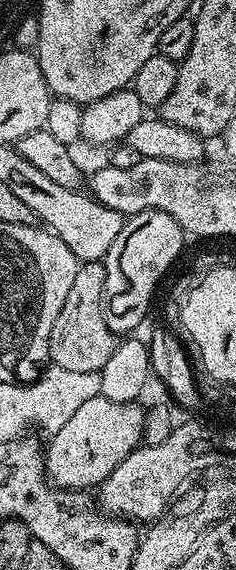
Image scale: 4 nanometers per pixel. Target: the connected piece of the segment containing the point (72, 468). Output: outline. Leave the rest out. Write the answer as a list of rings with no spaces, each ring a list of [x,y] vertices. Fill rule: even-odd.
[[[104,397],[87,400],[64,424],[59,431],[52,434],[49,439],[50,447],[44,450],[46,459],[46,476],[53,485],[75,492],[86,492],[91,488],[101,486],[102,481],[124,460],[132,451],[137,450],[142,442],[142,429],[144,428],[144,410],[138,402],[113,402]]]

